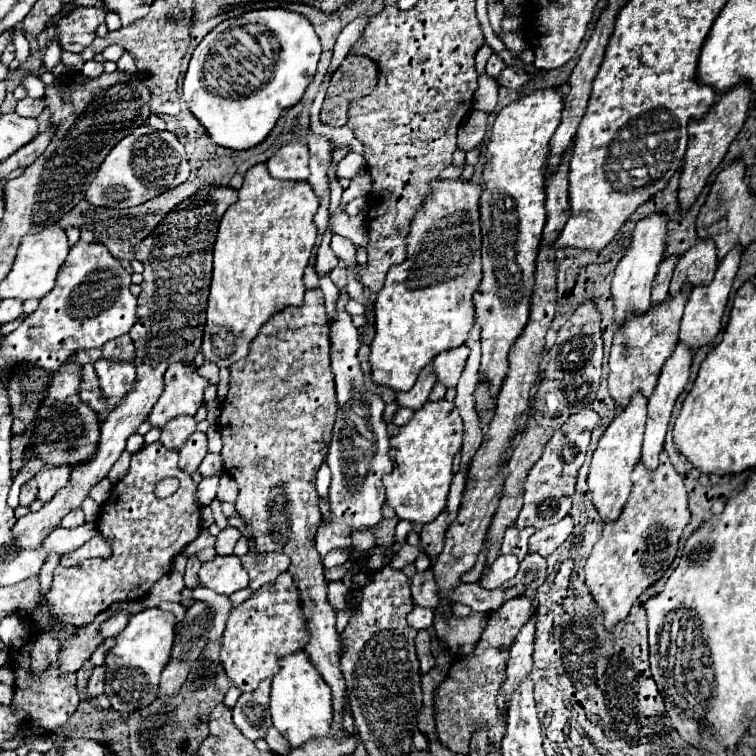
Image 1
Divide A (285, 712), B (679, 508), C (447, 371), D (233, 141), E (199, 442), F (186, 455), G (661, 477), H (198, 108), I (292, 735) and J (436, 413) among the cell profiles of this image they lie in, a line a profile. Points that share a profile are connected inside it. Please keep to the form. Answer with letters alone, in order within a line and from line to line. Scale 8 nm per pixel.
A I
B G
C
D H
E F
J

